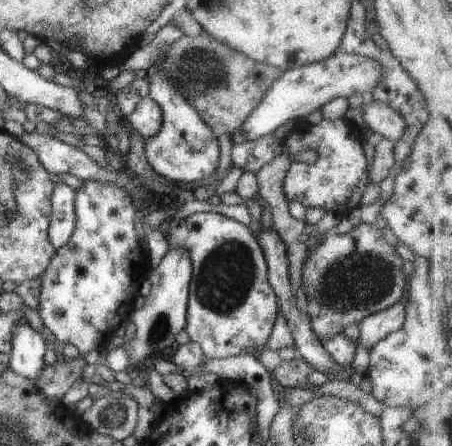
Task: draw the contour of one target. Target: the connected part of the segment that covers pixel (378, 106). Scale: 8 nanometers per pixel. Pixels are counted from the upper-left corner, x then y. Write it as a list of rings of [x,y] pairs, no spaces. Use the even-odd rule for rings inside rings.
[[[370,101],[361,105],[364,113],[364,125],[370,132],[380,133],[390,141],[398,141],[407,135],[408,128],[404,118],[394,109],[390,109],[384,101]]]

